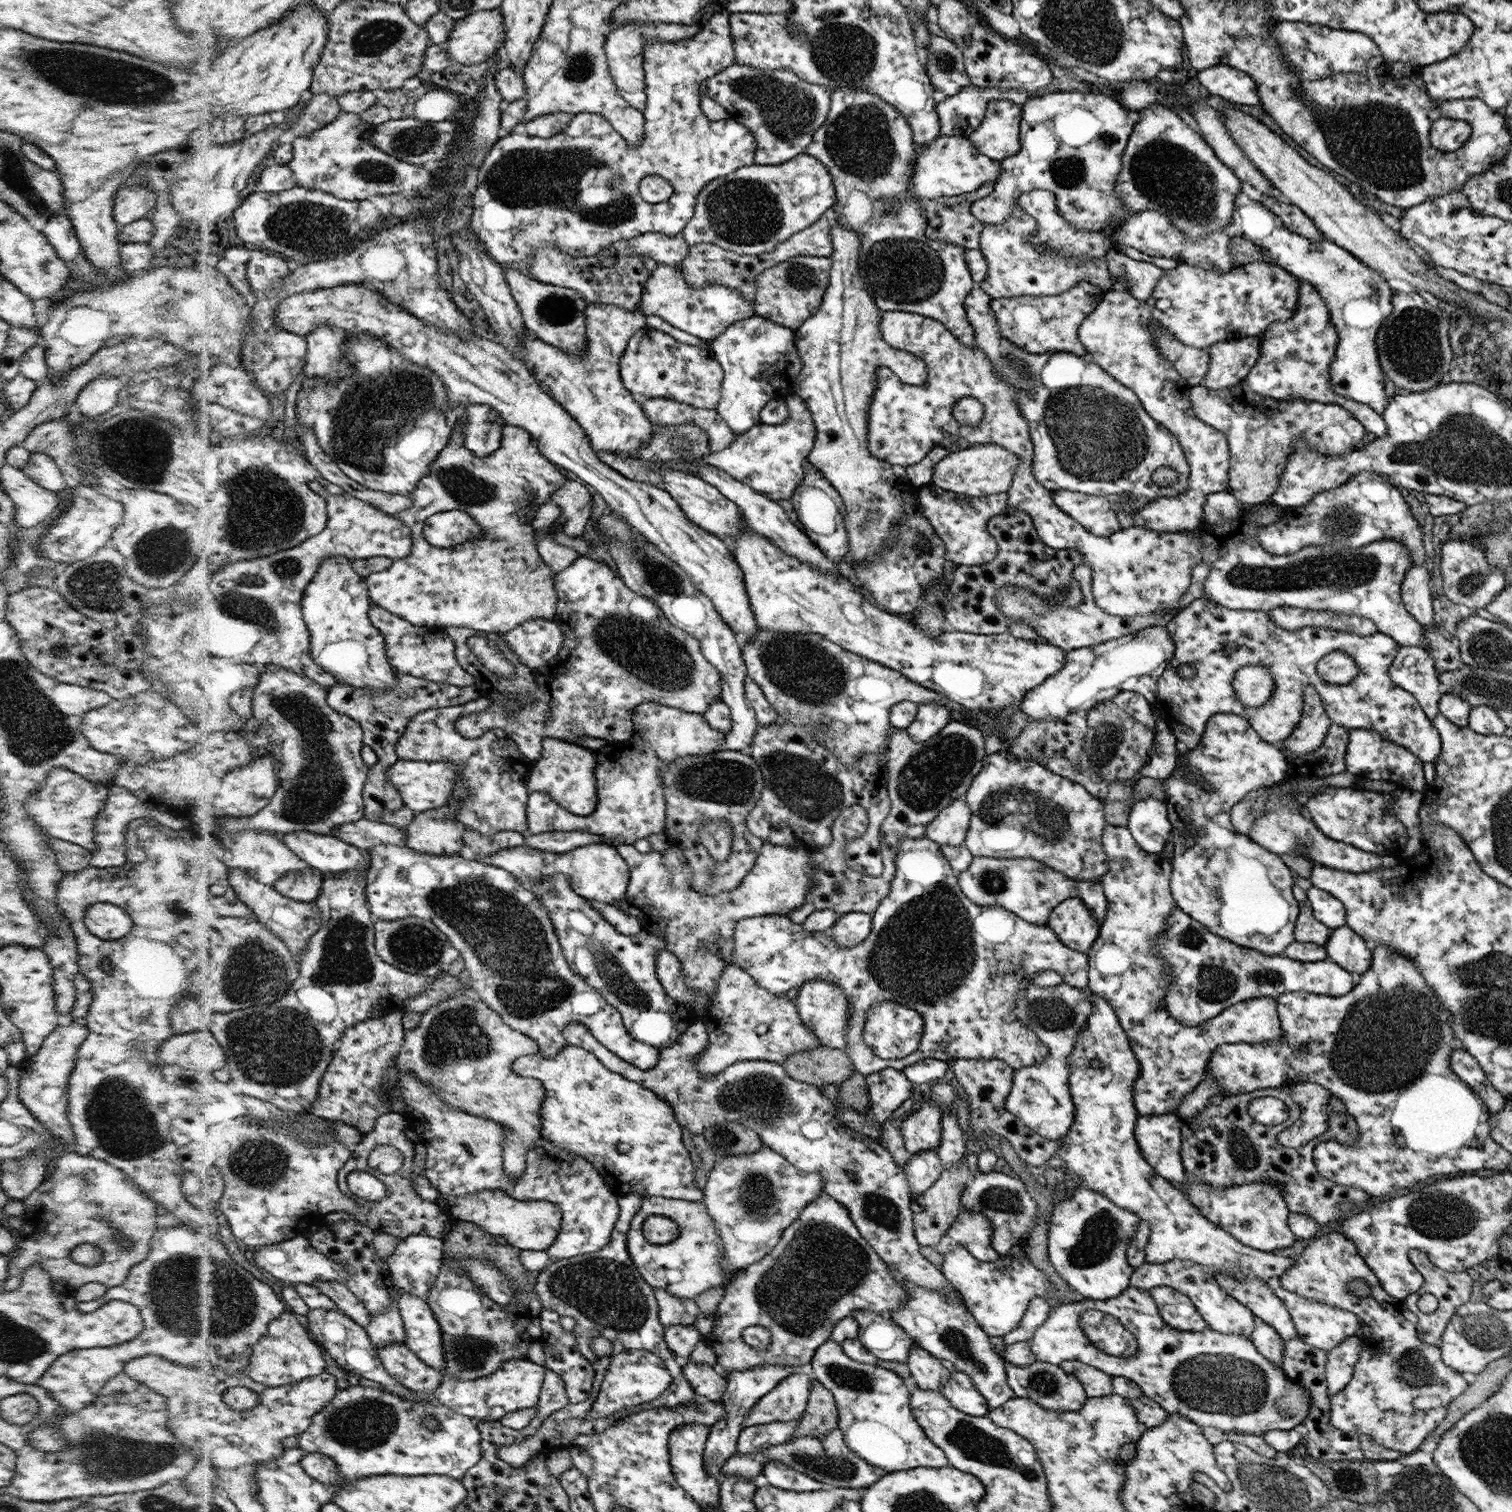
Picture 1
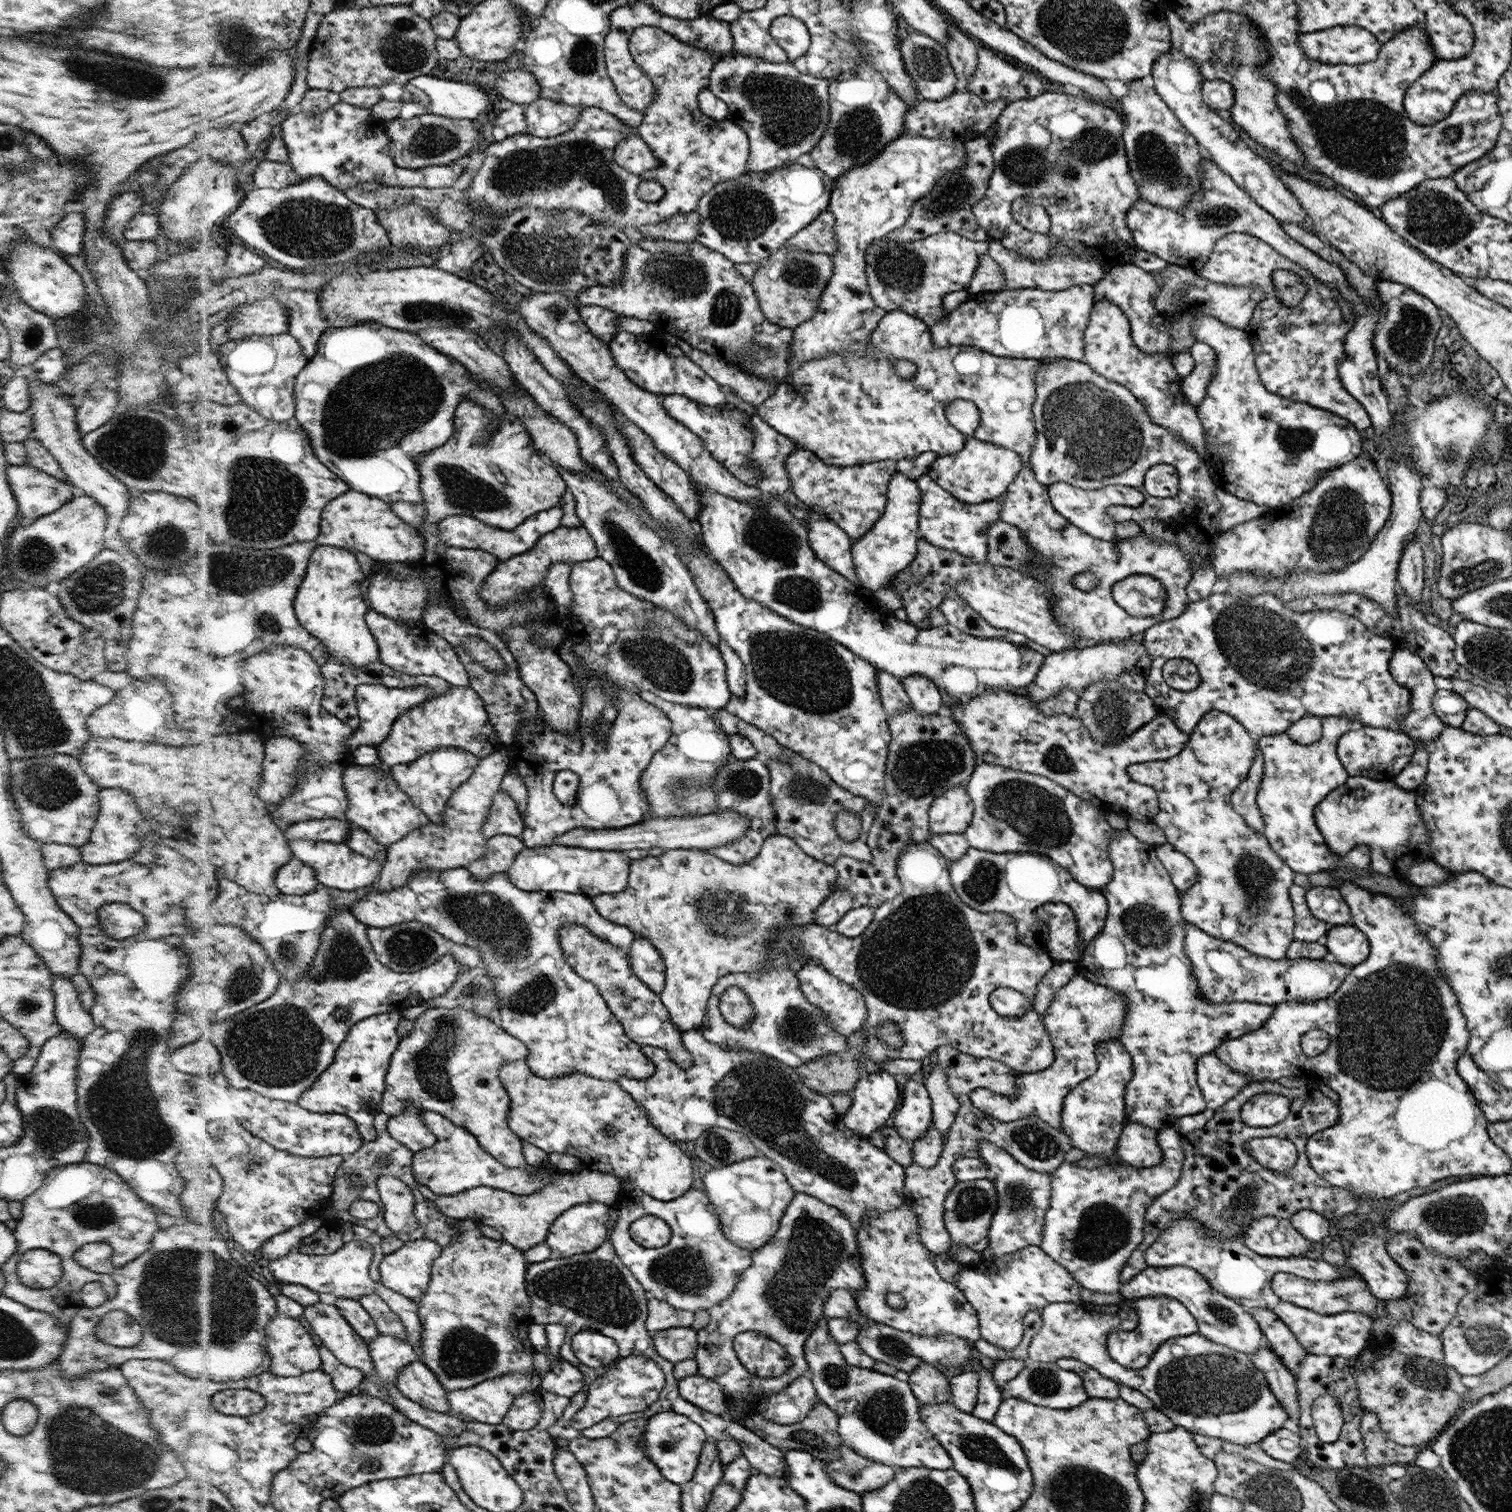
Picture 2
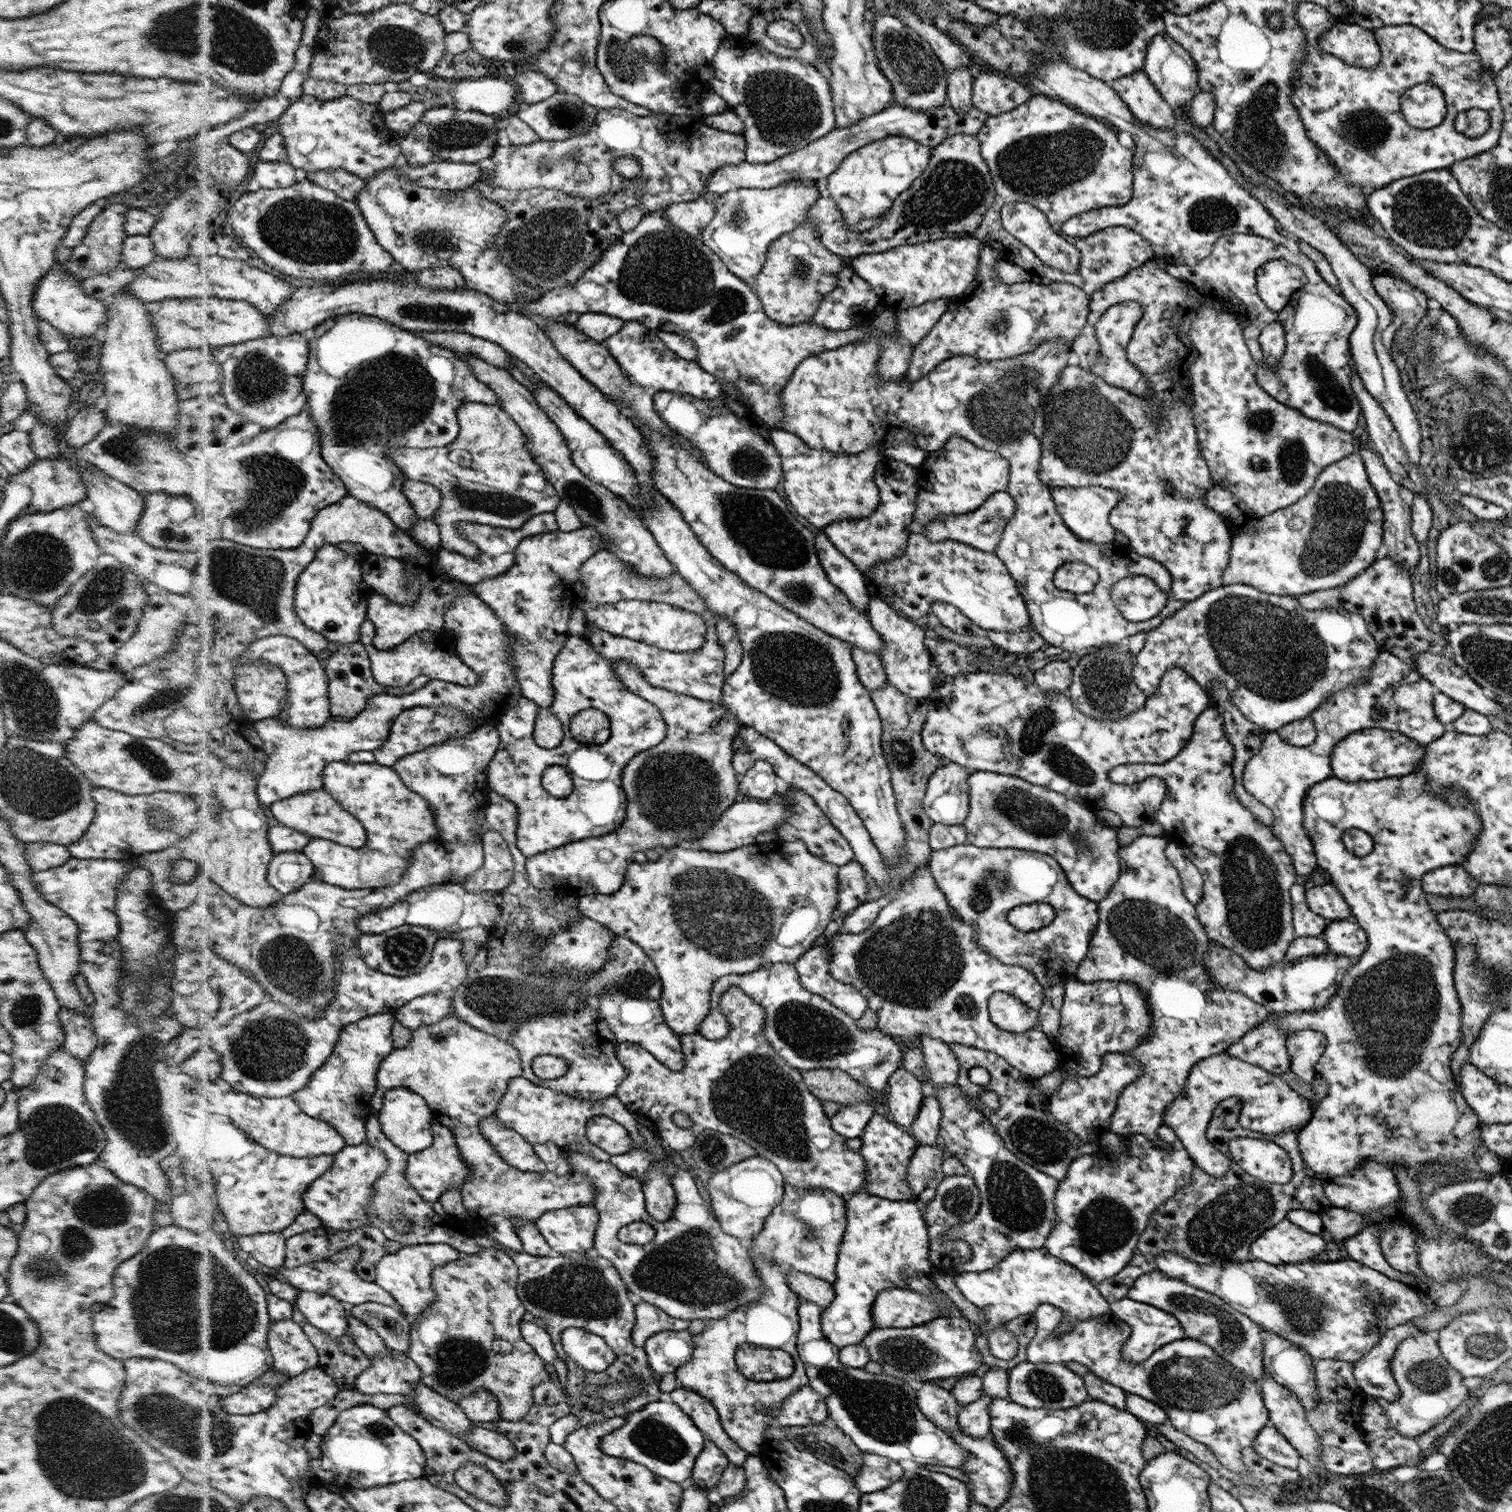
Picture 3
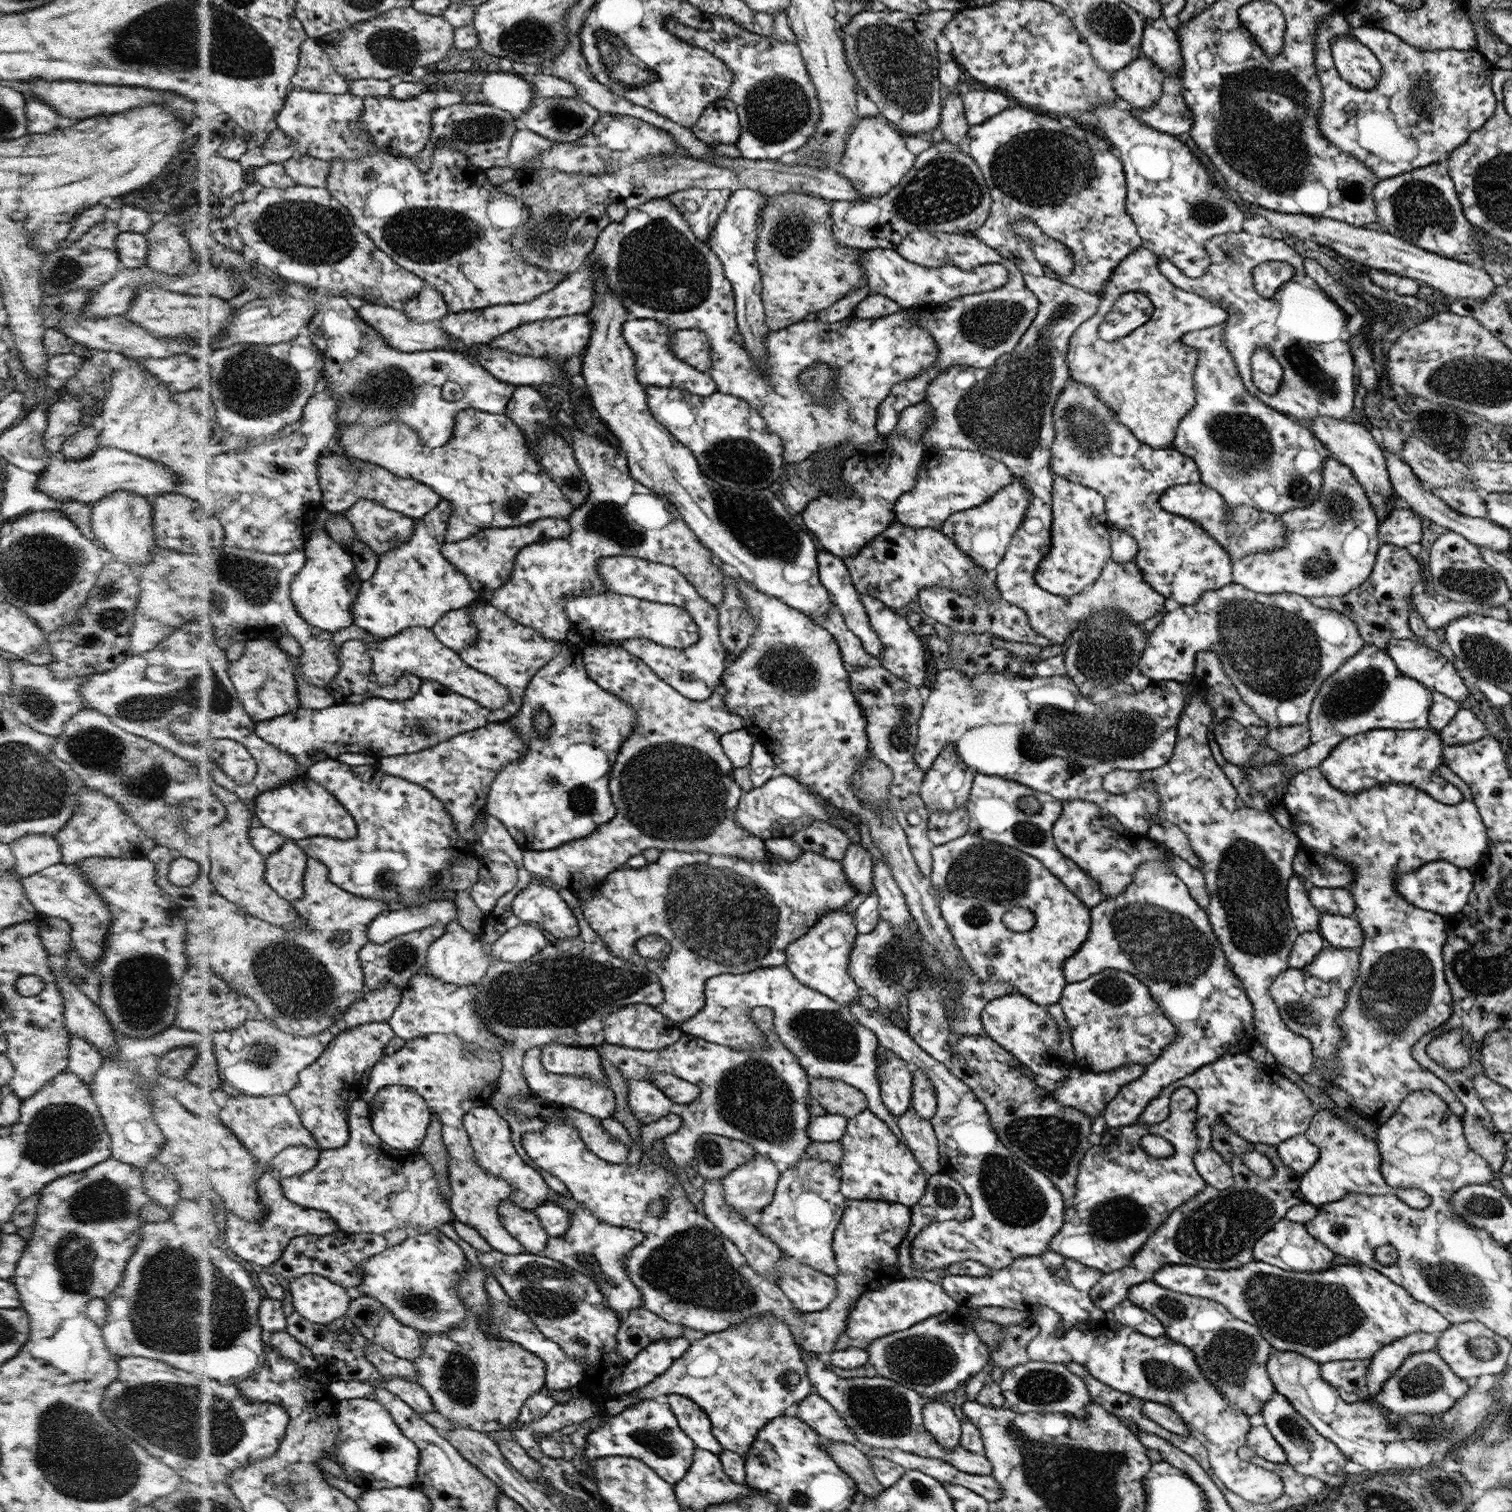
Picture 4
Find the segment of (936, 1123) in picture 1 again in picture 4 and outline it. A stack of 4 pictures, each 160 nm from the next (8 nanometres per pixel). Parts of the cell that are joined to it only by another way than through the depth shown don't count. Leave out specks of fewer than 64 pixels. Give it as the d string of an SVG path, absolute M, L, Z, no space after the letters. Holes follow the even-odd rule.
M878 1046L878 1079L883 1090L883 1101L896 1118L911 1110L914 1098L914 1073L910 1065L891 1049Z

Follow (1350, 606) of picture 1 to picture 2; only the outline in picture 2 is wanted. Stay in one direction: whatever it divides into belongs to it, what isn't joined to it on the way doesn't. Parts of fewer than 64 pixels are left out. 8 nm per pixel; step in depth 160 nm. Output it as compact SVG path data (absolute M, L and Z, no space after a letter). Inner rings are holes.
M1402 457L1397 461L1390 461L1388 466L1388 486L1392 497L1391 513L1389 521L1383 526L1383 530L1376 535L1371 542L1366 554L1362 555L1356 562L1348 564L1340 570L1331 572L1317 572L1309 568L1295 568L1287 572L1281 578L1265 578L1265 576L1254 576L1251 572L1231 572L1229 576L1223 576L1223 583L1226 584L1226 591L1237 597L1253 597L1258 595L1273 594L1280 597L1284 603L1291 601L1292 598L1302 598L1312 595L1344 595L1356 593L1372 599L1382 605L1384 612L1390 613L1394 620L1398 618L1398 607L1396 607L1395 589L1397 581L1397 568L1403 548L1412 537L1415 536L1422 507L1420 506L1421 495L1421 472L1415 467L1410 457Z

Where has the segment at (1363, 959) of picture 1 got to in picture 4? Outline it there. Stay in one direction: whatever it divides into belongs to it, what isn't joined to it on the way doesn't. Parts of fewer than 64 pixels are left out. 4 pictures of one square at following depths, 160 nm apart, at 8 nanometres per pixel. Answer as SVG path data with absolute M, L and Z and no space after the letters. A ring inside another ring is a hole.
M1324 913L1319 920L1319 933L1330 947L1352 950L1363 946L1365 933L1354 916L1345 917Z

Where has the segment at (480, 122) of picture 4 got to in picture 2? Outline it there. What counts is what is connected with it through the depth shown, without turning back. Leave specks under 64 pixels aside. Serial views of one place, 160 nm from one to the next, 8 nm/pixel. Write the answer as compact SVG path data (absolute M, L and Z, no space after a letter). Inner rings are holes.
M427 113L413 119L399 117L388 122L388 136L391 137L391 154L396 163L404 169L422 169L434 166L447 166L452 161L466 157L470 150L476 148L478 136L474 121L470 119L454 119L441 114Z

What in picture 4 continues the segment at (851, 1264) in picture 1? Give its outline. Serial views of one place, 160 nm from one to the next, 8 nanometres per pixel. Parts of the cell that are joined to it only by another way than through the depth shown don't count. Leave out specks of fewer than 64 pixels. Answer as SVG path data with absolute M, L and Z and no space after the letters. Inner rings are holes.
M806 1156L798 1167L782 1171L773 1202L761 1210L756 1230L796 1261L835 1276L839 1273L839 1265L834 1251L834 1234L842 1222L846 1200L836 1165ZM765 1312L763 1316L745 1320L743 1324L732 1326L727 1331L707 1333L701 1340L694 1341L686 1354L676 1359L665 1375L656 1378L652 1384L640 1388L639 1391L632 1391L631 1394L640 1400L665 1399L670 1394L690 1397L710 1416L712 1431L724 1450L745 1455L751 1450L752 1443L764 1426L770 1424L772 1419L784 1415L788 1406L802 1403L814 1392L814 1385L807 1376L807 1371L802 1350L791 1335L789 1326L783 1320Z

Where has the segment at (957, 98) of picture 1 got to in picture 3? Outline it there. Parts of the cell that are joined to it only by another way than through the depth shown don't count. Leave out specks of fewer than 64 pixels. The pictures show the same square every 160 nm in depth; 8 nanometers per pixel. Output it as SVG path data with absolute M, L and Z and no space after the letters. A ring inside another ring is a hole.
M892 104L890 107L884 107L884 110L876 115L859 120L858 123L852 125L852 128L842 128L842 130L835 128L828 132L823 139L808 144L808 147L800 151L791 152L791 155L785 155L783 159L774 160L769 164L748 164L745 162L740 166L720 168L711 179L707 180L708 193L716 196L736 190L736 188L776 188L783 182L794 179L826 180L841 166L848 154L866 146L866 144L890 136L902 136L910 137L911 140L918 141L922 145L935 148L938 144L942 144L946 138L957 134L975 135L982 129L988 117L985 112L980 112L974 106L964 116L961 116L949 104L939 107L939 110L928 111L911 110L905 106Z

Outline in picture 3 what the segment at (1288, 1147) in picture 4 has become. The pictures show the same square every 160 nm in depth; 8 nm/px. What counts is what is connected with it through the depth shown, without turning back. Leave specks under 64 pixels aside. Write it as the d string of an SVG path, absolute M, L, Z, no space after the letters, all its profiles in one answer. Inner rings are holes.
M1421 766L1415 773L1408 773L1400 777L1372 781L1362 780L1360 782L1344 782L1339 778L1332 777L1321 781L1307 792L1307 798L1304 800L1304 825L1306 825L1307 832L1310 833L1311 840L1314 841L1318 866L1330 874L1331 884L1340 892L1340 895L1344 897L1351 908L1352 920L1361 925L1367 932L1367 950L1354 961L1350 970L1344 975L1340 988L1322 1010L1270 1015L1258 1027L1247 1032L1242 1039L1237 1040L1226 1052L1230 1056L1248 1061L1248 1064L1259 1065L1260 1068L1267 1069L1268 1072L1281 1075L1291 1068L1291 1057L1287 1048L1287 1036L1291 1032L1310 1029L1326 1035L1327 1045L1320 1060L1315 1064L1315 1074L1326 1080L1330 1090L1328 1096L1322 1099L1317 1107L1314 1107L1314 1118L1297 1137L1300 1150L1303 1150L1304 1161L1307 1162L1310 1169L1322 1174L1323 1177L1334 1178L1351 1175L1354 1171L1360 1171L1364 1164L1368 1164L1368 1160L1374 1160L1388 1170L1392 1170L1393 1166L1403 1165L1410 1176L1413 1175L1414 1177L1418 1173L1426 1171L1426 1166L1434 1164L1434 1162L1438 1162L1440 1166L1449 1169L1454 1169L1462 1162L1466 1165L1466 1170L1478 1170L1480 1166L1478 1148L1482 1144L1481 1121L1478 1119L1476 1112L1466 1103L1461 1087L1456 1084L1452 1069L1449 1068L1451 1056L1458 1048L1463 1037L1461 1031L1462 1007L1453 977L1455 967L1454 948L1449 936L1438 922L1436 912L1429 908L1426 895L1421 888L1422 877L1427 872L1448 865L1460 865L1473 849L1482 825L1475 806L1469 801L1468 797L1463 795L1462 791L1454 787L1448 787L1443 793L1434 794L1429 785L1429 780L1426 778L1425 768ZM1350 828L1364 830L1372 837L1373 849L1366 856L1355 856L1344 847L1341 839L1342 834Z

